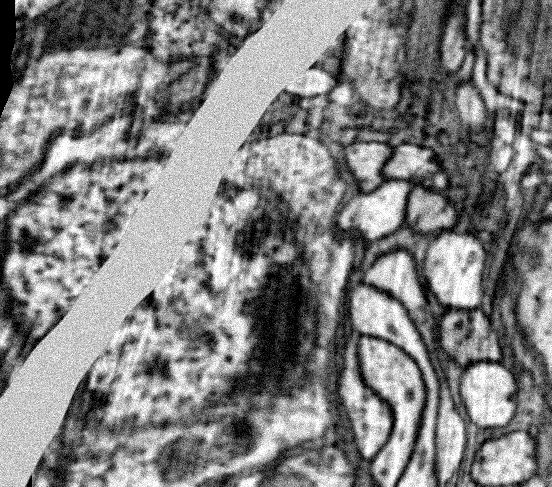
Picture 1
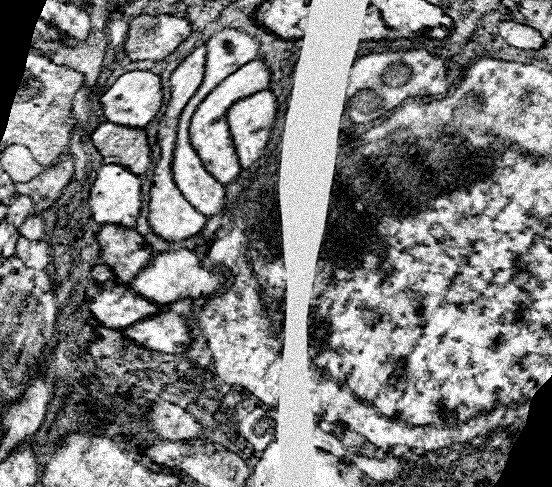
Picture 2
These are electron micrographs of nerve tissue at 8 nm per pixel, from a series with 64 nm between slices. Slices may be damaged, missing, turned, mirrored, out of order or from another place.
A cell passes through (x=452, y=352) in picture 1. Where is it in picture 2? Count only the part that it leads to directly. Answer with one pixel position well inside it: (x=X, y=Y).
(x=121, y=144)

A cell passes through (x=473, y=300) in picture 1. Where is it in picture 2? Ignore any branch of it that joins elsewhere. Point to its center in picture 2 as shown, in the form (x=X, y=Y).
(x=114, y=192)

